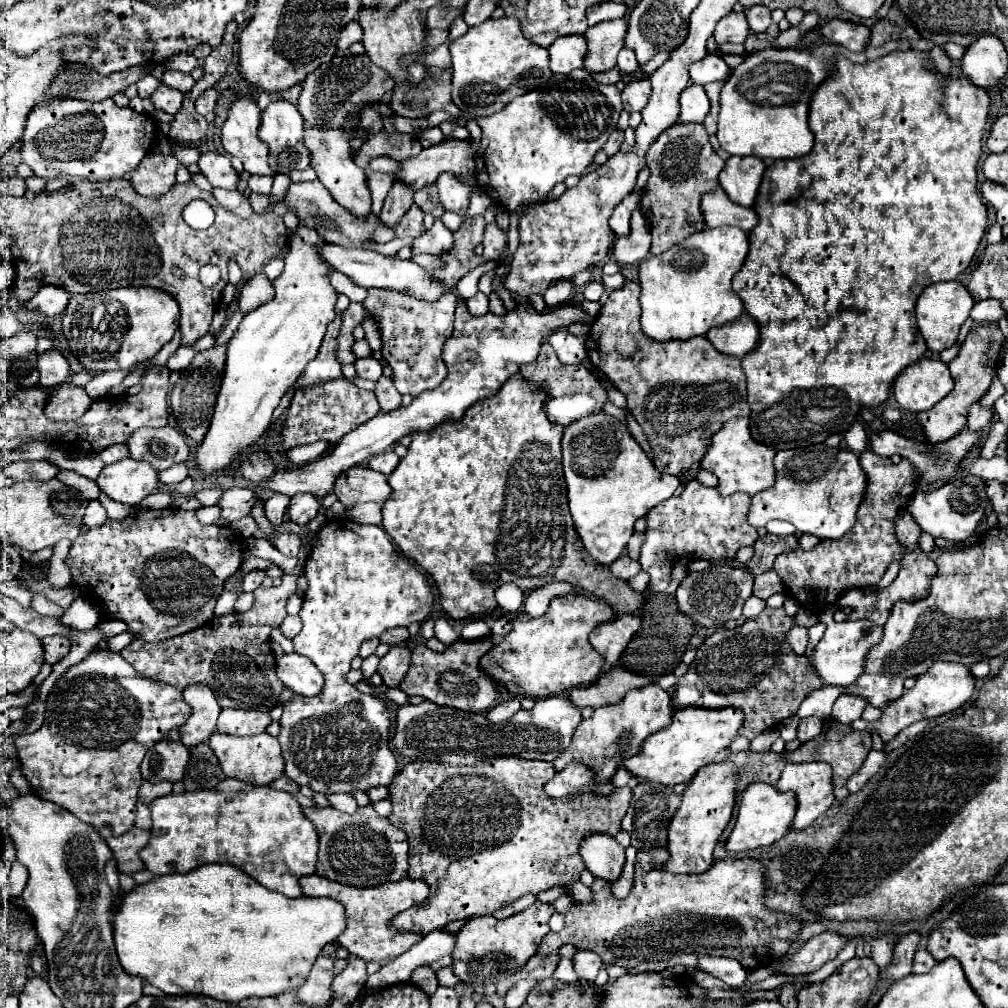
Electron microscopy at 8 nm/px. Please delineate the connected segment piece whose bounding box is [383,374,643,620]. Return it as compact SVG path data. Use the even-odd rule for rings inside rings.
M515 374L495 396L477 400L469 408L469 420L445 422L431 432L413 432L407 456L387 478L393 494L383 504L383 528L403 556L415 560L435 580L441 608L453 620L493 612L497 608L495 590L509 582L523 584L523 590L535 590L553 580L563 580L587 594L605 598L617 614L637 614L641 608L643 596L611 576L609 566L595 564L573 528L561 468L563 426L547 420L543 402L545 394L531 392Z

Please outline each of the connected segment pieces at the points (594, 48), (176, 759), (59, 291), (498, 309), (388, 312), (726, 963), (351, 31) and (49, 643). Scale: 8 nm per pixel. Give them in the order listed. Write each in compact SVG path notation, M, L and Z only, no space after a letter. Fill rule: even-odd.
M623 18L591 26L585 32L587 54L583 60L583 68L589 72L607 72L615 68L617 54L625 44L625 32L627 22Z
M175 728L159 744L155 744L151 752L145 754L141 762L141 776L149 782L177 782L183 778L187 760L189 748L179 740L179 730Z
M43 284L39 288L39 292L31 300L25 302L25 308L27 310L37 310L37 312L47 314L47 316L55 316L55 314L65 310L69 298L71 298L71 294L67 294L63 288Z
M497 292L489 294L489 310L497 316L505 316L507 314L507 306L503 304L503 300L497 296Z
M369 288L363 302L365 310L379 320L383 332L383 356L393 368L395 388L401 394L411 394L413 398L425 390L437 388L447 376L447 366L443 362L443 344L453 332L453 312L457 296L445 296L433 303L418 301L396 291Z
M699 954L697 956L699 962L699 970L713 974L715 978L723 980L727 986L731 988L739 988L745 982L747 970L731 958L719 958L719 956L707 956L707 954Z
M353 20L353 22L349 22L349 24L343 28L343 32L341 32L341 36L339 36L339 42L337 42L337 48L339 48L339 50L347 50L351 44L361 42L361 36L363 36L361 26Z
M47 636L41 640L43 648L45 648L45 660L53 666L59 660L63 660L69 654L69 646L71 642L65 636Z

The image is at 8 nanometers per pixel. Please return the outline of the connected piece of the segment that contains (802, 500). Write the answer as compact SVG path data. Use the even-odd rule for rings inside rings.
M827 444L779 450L775 460L777 478L769 490L751 498L747 522L755 528L765 528L769 520L787 520L799 532L813 534L821 540L841 538L851 530L855 512L863 500L867 478L859 466L859 458L851 450L829 448Z

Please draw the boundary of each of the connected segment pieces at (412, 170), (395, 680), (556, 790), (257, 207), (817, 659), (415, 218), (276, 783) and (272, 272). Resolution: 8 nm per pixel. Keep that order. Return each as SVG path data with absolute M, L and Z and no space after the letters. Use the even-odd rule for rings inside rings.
M451 140L429 146L419 156L399 162L399 170L393 174L393 178L403 180L403 184L409 184L413 190L421 190L423 186L433 184L443 172L473 174L475 164L471 144L473 142Z
M407 646L391 648L379 662L377 674L383 678L383 684L389 688L397 688L411 666L411 650Z
M571 762L561 772L557 772L551 780L547 780L543 790L551 798L569 796L569 794L577 794L577 792L583 792L585 788L589 788L591 780L593 780L593 774L585 764Z
M251 192L249 202L251 202L251 208L253 208L255 214L265 214L267 210L271 210L275 206L271 202L271 196L269 194L257 194L257 192Z
M833 605L818 615L819 621L827 625L827 630L825 630L825 636L819 640L813 656L809 658L809 664L811 668L815 668L823 684L847 686L847 684L853 684L861 676L865 654L869 652L871 646L875 646L881 640L883 628L875 626L871 620L855 620L855 622L845 620L845 622L837 623L833 620L835 611L836 605Z
M413 204L411 208L409 208L409 212L401 218L401 222L399 222L399 226L395 228L395 234L399 236L399 238L417 238L417 236L421 236L423 234L423 210L417 206L417 204Z
M283 774L279 780L273 780L269 786L275 788L275 790L285 790L285 792L297 792L297 790L299 790L297 784L295 784L293 780L287 780L285 774Z
M273 258L273 260L263 268L263 272L267 274L267 278L269 278L269 280L279 278L279 276L281 276L281 272L283 272L283 260L281 260L281 258Z

